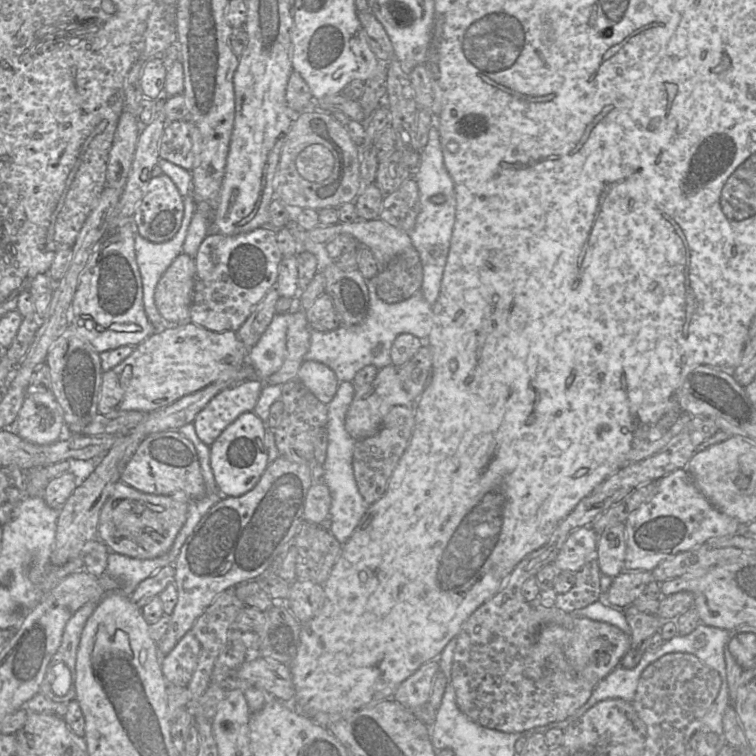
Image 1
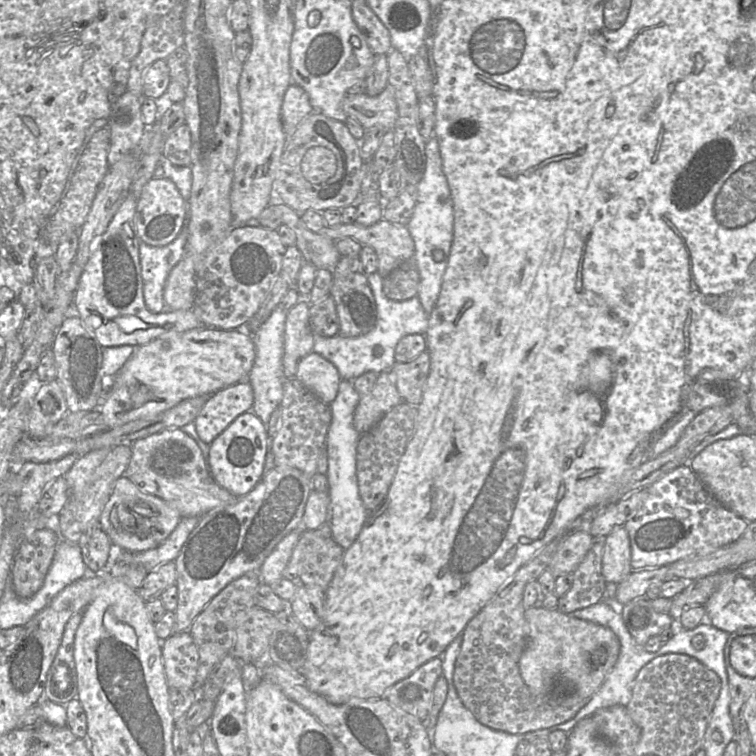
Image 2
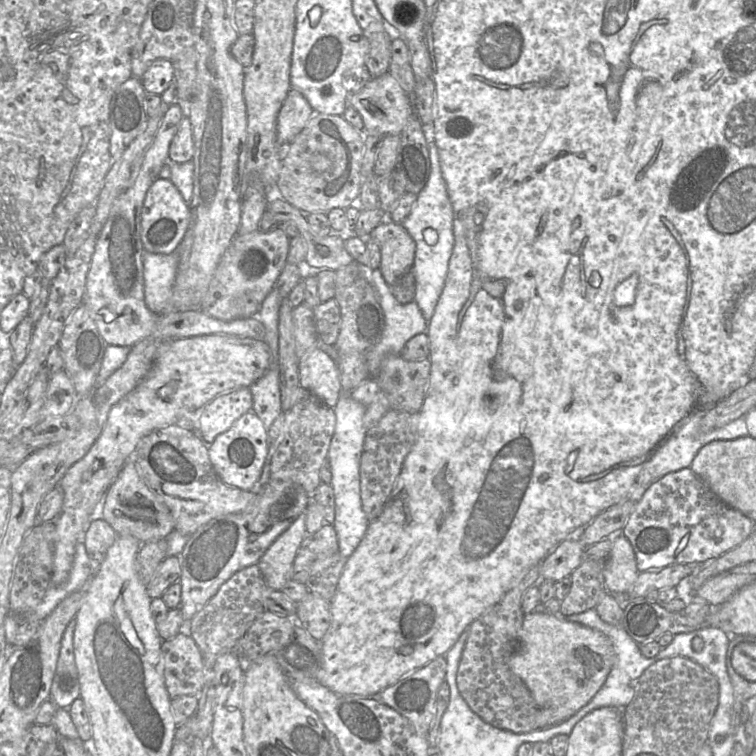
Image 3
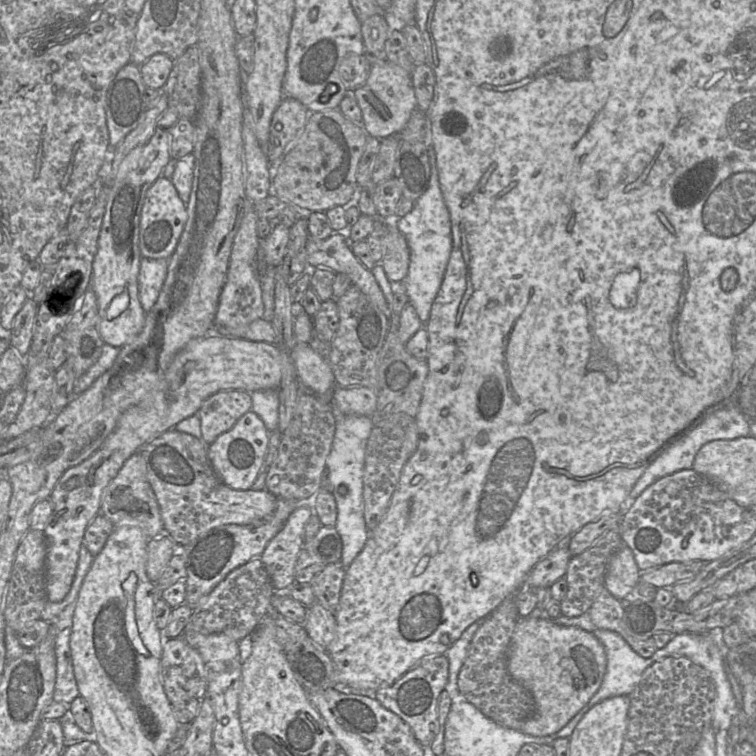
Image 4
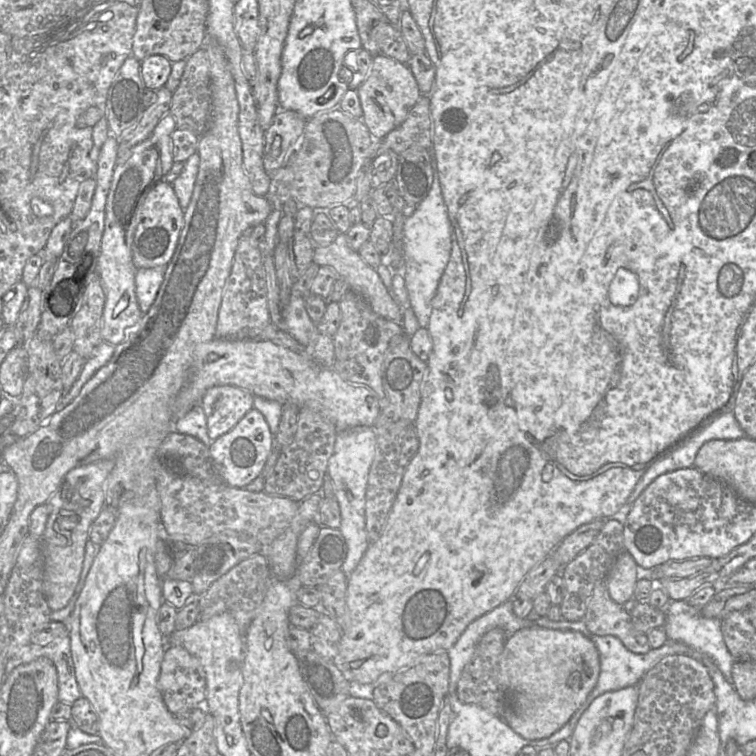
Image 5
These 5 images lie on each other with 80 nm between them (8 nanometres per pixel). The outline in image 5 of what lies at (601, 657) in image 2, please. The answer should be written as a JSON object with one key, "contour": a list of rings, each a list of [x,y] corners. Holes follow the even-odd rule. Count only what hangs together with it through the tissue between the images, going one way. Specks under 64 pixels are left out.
{"contour":[[[527,627],[509,635],[499,660],[498,685],[503,690],[502,719],[527,740],[550,737],[562,728],[582,706],[595,687],[600,657],[595,644],[579,631]]]}

